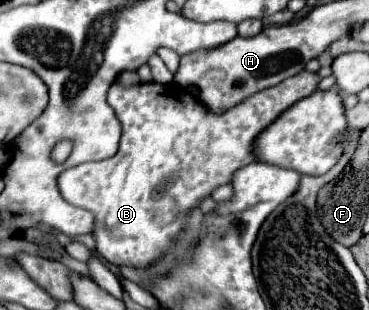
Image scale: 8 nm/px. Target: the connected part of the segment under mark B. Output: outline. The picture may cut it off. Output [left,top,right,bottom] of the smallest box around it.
[58,70,320,266]

